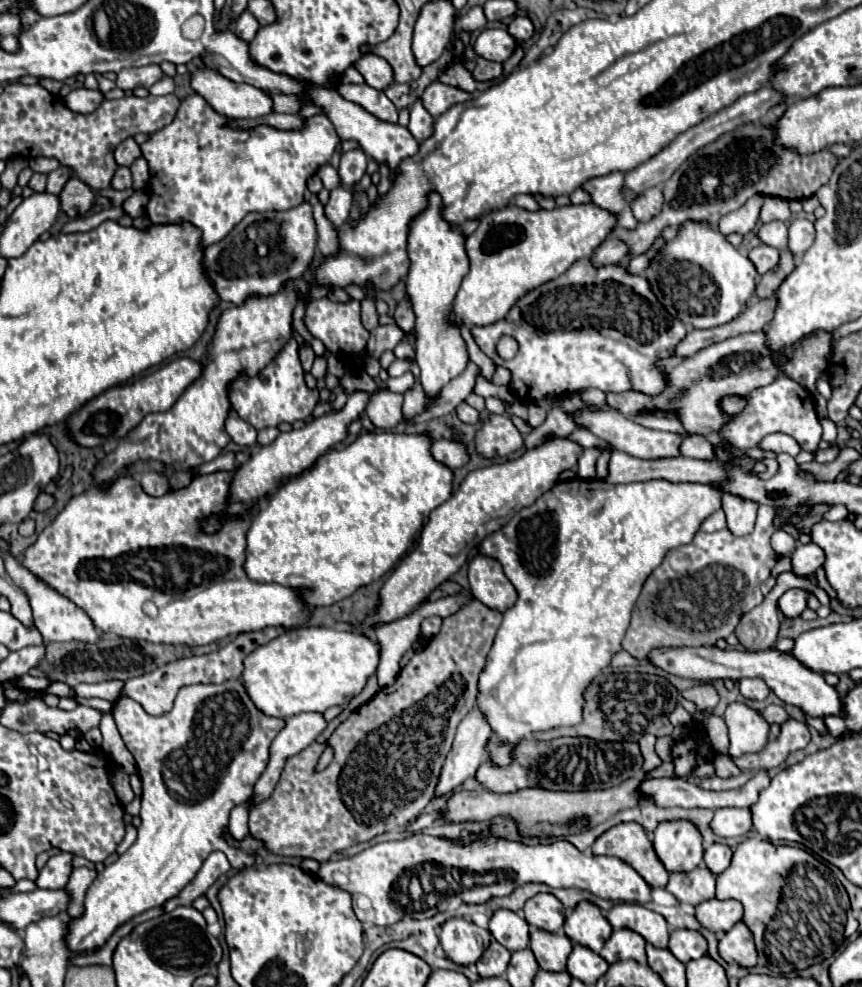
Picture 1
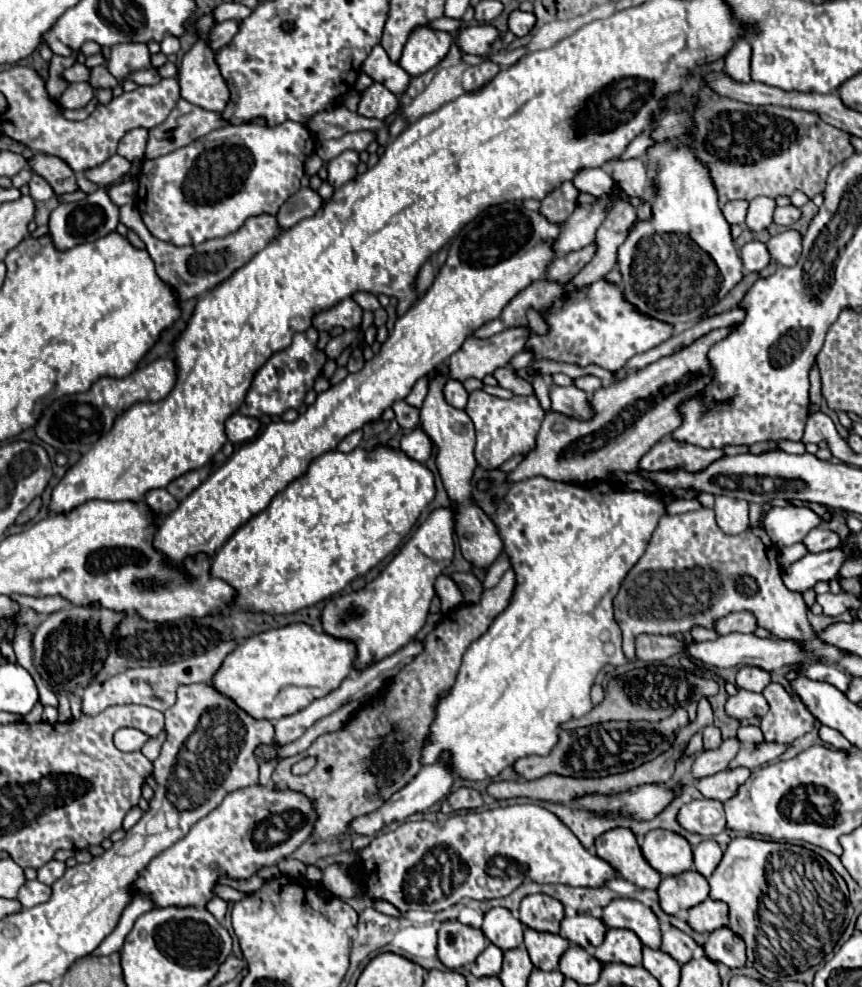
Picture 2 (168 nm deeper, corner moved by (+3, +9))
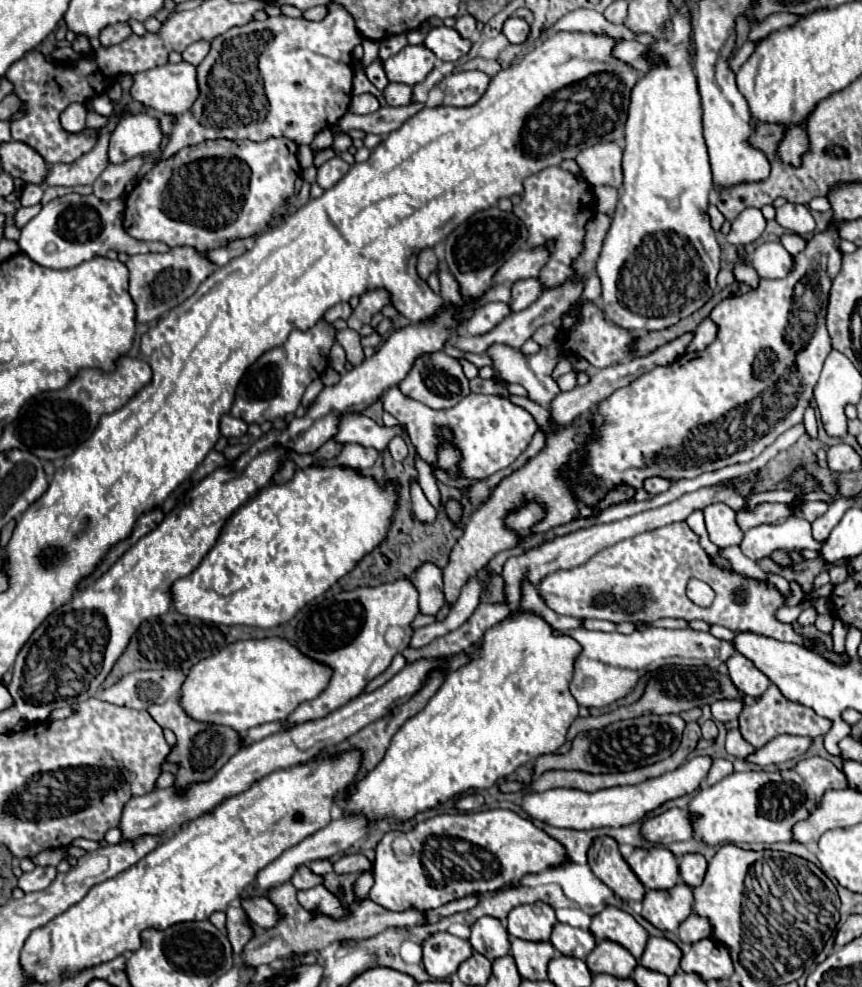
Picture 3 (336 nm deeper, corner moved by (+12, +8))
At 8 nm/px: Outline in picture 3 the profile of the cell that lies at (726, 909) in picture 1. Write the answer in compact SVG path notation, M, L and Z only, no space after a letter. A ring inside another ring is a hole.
M690 913L688 919L684 919L684 923L680 923L678 937L684 943L696 943L700 939L712 937L712 925L708 923L708 919L704 919L696 913Z

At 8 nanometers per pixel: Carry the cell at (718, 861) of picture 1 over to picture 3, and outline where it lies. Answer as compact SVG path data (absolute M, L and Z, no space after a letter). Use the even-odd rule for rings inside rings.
M686 853L682 857L682 861L680 861L680 875L682 875L686 885L698 887L702 883L702 879L704 879L706 867L708 867L708 863L706 863L704 855L700 855L700 853Z

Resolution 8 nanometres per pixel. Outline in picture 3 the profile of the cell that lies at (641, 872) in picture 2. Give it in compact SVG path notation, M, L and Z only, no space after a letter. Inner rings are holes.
M598 837L598 841L592 843L588 851L588 863L592 873L604 881L620 899L642 901L646 889L640 879L632 875L632 869L620 855L614 837Z

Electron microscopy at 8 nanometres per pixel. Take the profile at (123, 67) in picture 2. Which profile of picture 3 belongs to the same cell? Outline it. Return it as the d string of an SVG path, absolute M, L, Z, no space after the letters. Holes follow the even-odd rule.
M112 25L100 33L100 43L102 47L112 47L130 37L132 37L132 29L128 25Z

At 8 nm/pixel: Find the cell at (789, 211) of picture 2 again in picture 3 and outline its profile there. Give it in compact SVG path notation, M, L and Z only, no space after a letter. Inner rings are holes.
M786 203L776 209L776 221L796 233L796 235L810 235L814 231L814 217L806 205L796 205L796 203Z

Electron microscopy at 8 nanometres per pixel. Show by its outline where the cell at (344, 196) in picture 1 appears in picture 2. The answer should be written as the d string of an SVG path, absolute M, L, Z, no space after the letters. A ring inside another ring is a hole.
M301 188L293 196L285 200L285 204L277 212L277 226L279 230L289 230L297 222L313 216L321 208L321 196L311 188Z

